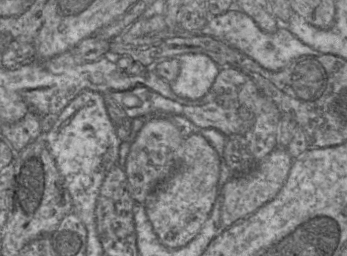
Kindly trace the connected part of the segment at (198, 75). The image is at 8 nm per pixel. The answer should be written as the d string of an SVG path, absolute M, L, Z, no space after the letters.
M187 53L178 57L178 77L169 83L179 97L195 101L206 95L214 83L221 67L202 53Z

